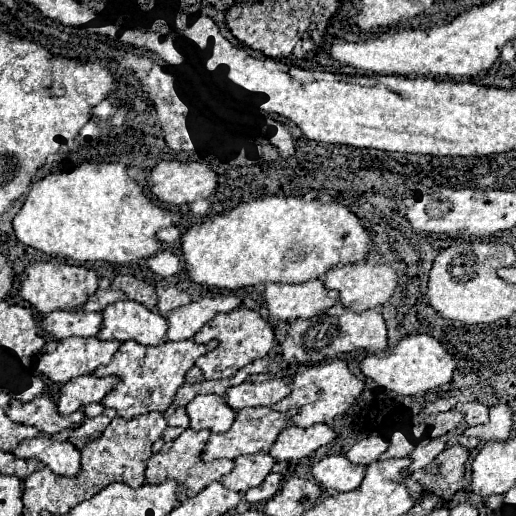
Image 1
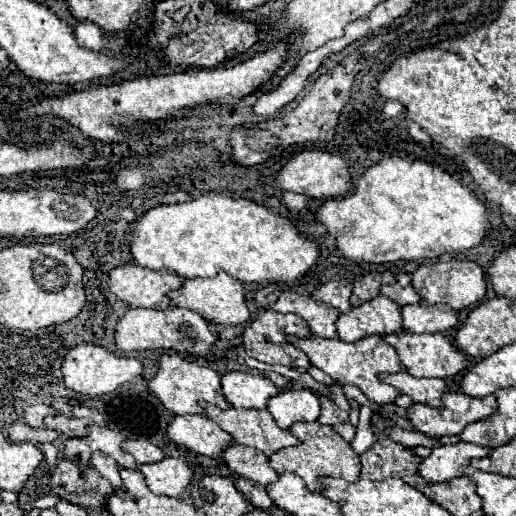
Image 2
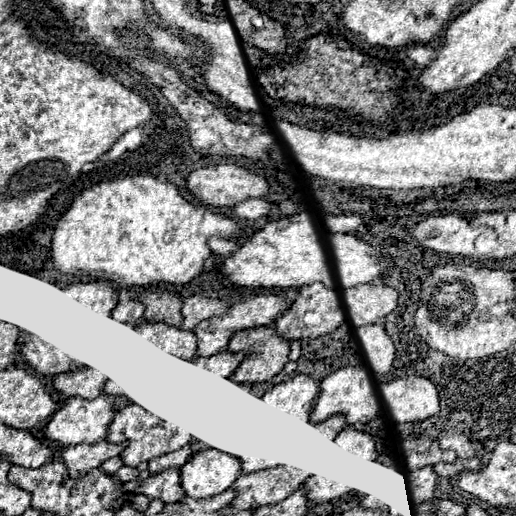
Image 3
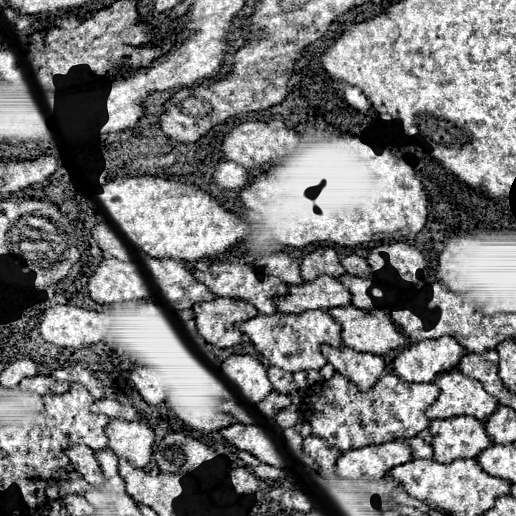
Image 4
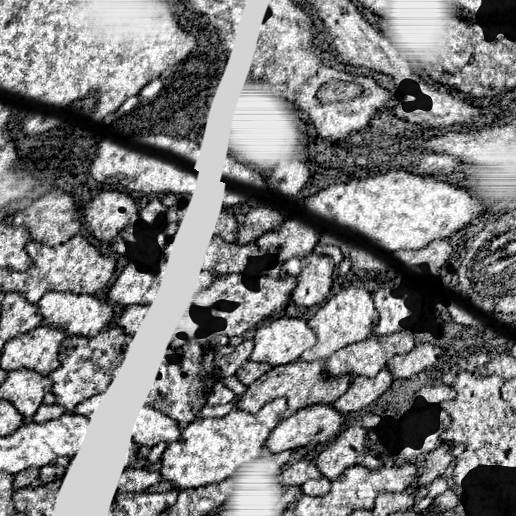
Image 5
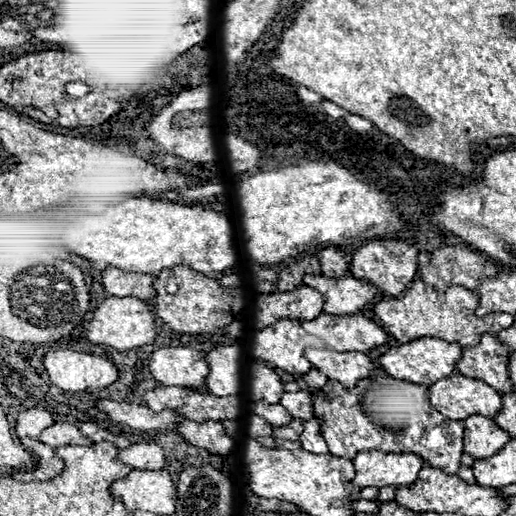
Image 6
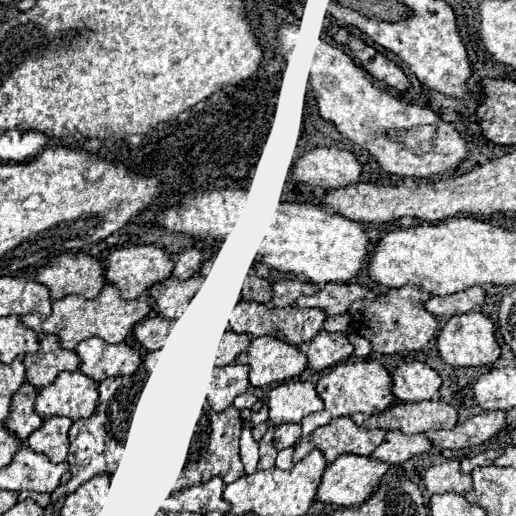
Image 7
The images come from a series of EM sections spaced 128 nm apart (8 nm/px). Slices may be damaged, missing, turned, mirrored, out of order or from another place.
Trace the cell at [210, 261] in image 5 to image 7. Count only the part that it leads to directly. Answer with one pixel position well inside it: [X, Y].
[293, 326]

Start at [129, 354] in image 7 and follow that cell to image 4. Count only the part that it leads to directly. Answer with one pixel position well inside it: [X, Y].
[427, 360]

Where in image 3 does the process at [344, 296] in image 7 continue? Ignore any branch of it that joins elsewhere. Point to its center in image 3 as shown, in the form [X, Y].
[258, 311]

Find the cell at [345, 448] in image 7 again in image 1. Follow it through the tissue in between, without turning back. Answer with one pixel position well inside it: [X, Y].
[182, 461]

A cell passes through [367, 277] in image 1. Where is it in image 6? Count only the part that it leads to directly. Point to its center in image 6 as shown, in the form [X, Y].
[117, 283]

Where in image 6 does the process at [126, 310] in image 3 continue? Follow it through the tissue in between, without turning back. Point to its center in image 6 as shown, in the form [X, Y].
[334, 266]

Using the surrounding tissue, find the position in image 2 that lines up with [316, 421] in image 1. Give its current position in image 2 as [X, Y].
[199, 421]

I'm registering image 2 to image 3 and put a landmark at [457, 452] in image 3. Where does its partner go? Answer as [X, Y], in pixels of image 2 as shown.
[36, 424]

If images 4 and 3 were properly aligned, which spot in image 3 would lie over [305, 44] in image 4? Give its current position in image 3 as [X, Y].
[188, 92]

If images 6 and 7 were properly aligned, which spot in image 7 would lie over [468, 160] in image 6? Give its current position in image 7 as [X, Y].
[66, 170]

